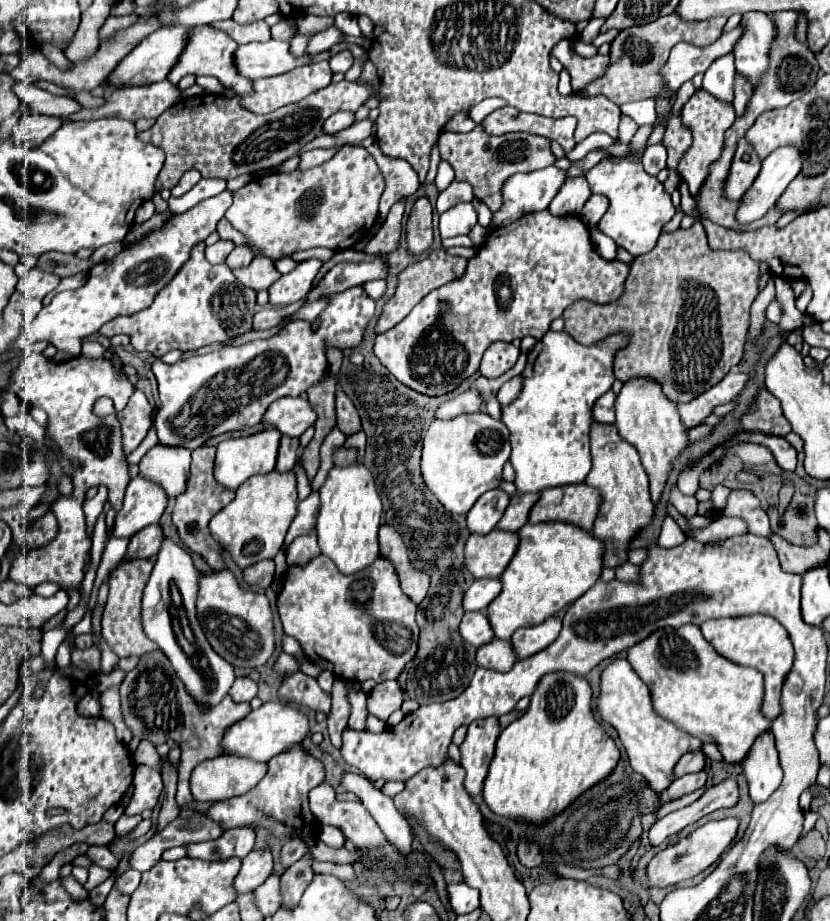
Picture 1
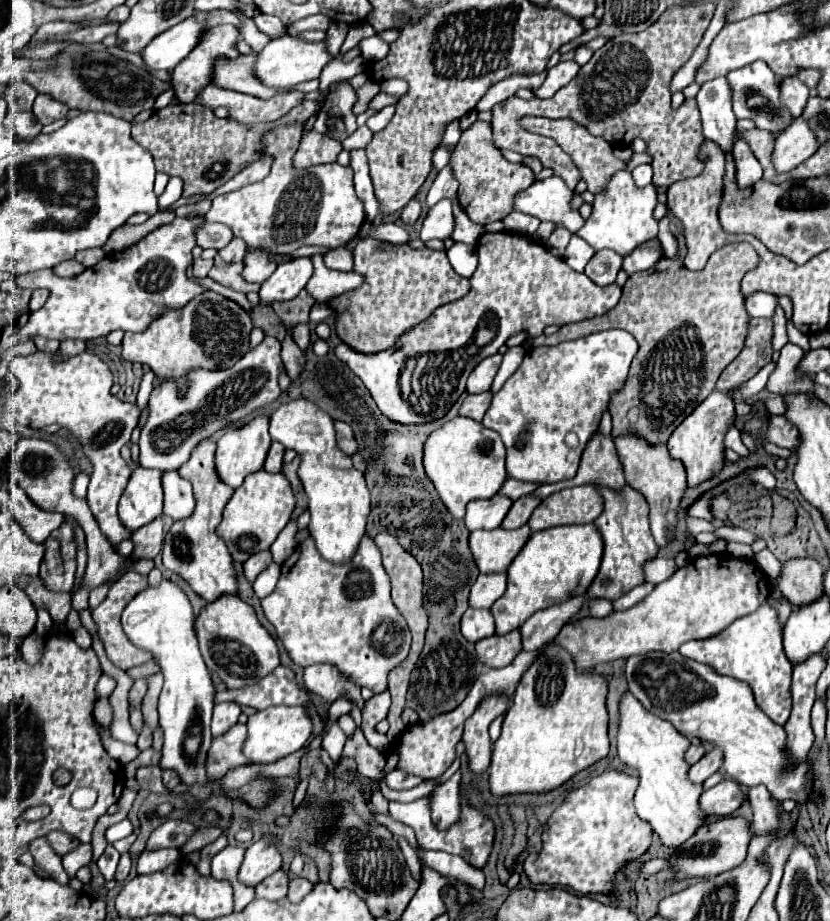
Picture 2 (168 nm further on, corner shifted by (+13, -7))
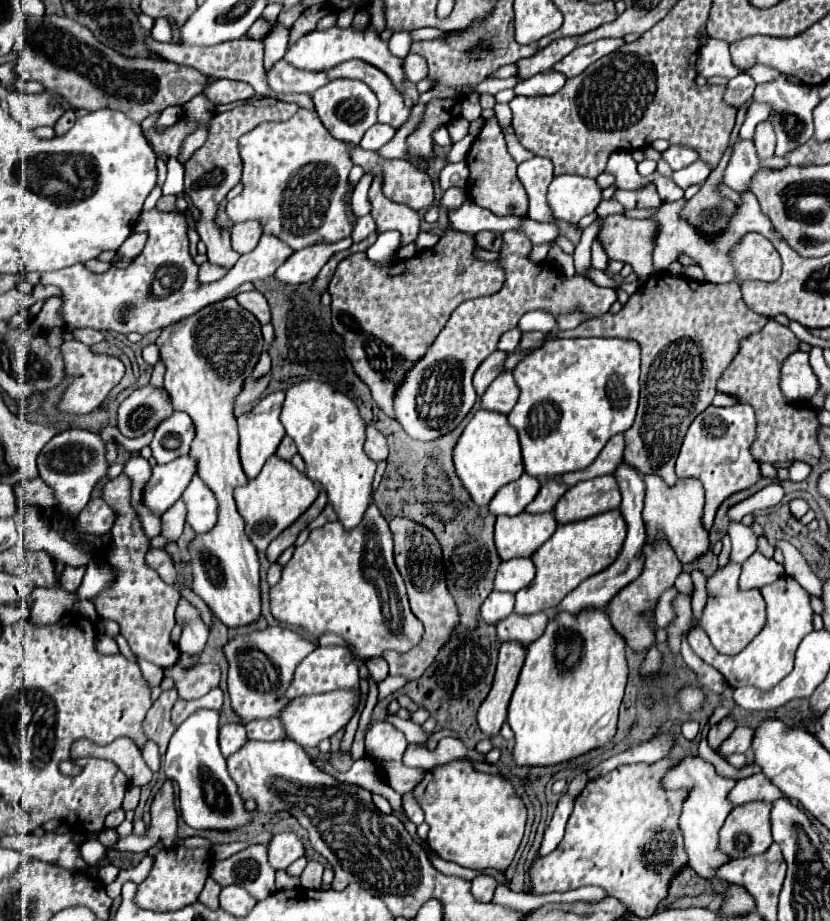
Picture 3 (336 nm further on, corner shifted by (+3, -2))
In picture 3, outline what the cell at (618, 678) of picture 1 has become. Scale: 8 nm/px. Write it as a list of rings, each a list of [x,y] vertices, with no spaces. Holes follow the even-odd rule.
[[[698,755],[682,757],[680,763],[674,765],[674,769],[666,771],[662,777],[662,789],[686,789],[688,791],[688,797],[684,799],[684,805],[682,805],[678,825],[680,825],[680,831],[684,833],[684,847],[688,853],[688,863],[702,877],[712,877],[712,871],[716,867],[730,861],[716,847],[718,847],[718,831],[724,825],[728,813],[732,811],[732,805],[728,803],[726,795],[734,787],[734,783],[736,783],[734,779],[720,777],[714,771],[714,765],[704,761]]]

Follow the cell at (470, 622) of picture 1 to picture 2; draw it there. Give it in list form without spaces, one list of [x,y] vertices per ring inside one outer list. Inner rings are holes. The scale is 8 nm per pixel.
[[[468,608],[462,616],[462,636],[468,642],[478,642],[492,636],[496,630],[490,608]]]

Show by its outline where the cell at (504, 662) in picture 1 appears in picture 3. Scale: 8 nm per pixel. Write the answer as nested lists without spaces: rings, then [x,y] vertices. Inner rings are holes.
[[[545,612],[534,613],[534,615],[512,613],[504,621],[498,621],[496,637],[498,637],[498,641],[516,641],[524,649],[528,649],[528,645],[544,633],[548,621]]]

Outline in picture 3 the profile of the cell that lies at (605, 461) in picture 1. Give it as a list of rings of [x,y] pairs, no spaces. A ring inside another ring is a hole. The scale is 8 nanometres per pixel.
[[[656,541],[656,545],[646,545],[644,543],[642,553],[644,553],[644,569],[642,569],[640,577],[634,579],[632,583],[628,583],[624,589],[620,589],[616,593],[616,597],[612,597],[608,607],[604,607],[604,611],[610,617],[616,631],[626,639],[626,643],[634,651],[644,651],[644,649],[648,649],[648,647],[652,647],[656,643],[654,629],[646,621],[640,619],[640,613],[646,611],[646,609],[654,609],[658,597],[662,595],[662,591],[666,587],[672,587],[674,579],[682,571],[682,565],[680,565],[676,553],[672,553],[672,547],[668,545],[668,541],[662,541],[662,543]]]

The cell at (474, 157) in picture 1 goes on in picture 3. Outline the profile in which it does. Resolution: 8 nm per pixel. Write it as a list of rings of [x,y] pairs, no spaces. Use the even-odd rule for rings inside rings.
[[[496,117],[486,119],[482,131],[478,133],[476,141],[472,143],[468,151],[466,163],[470,167],[466,193],[476,205],[490,209],[494,215],[526,215],[528,213],[528,203],[530,203],[528,193],[516,175],[518,165],[506,149],[506,139]]]

